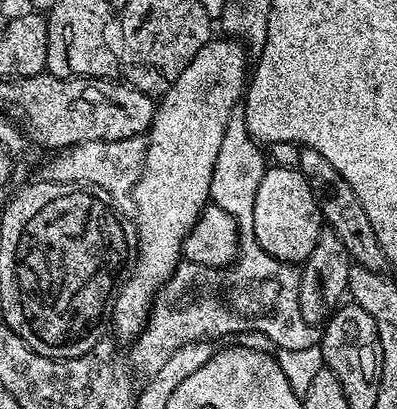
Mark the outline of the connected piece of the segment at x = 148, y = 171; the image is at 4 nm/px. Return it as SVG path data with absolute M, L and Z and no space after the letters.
M212 37L208 43L185 65L185 73L173 81L173 85L158 100L151 129L147 132L147 152L143 162L143 172L135 186L135 209L133 222L137 232L137 254L131 269L114 304L109 312L109 323L126 341L134 340L147 326L147 317L151 313L151 302L160 287L180 266L183 254L183 242L193 229L203 208L211 197L213 165L217 165L217 152L221 150L221 137L225 137L225 125L229 125L232 115L236 114L245 88L249 82L248 52L242 43L236 43L230 37Z

